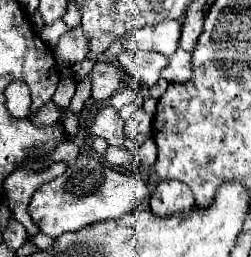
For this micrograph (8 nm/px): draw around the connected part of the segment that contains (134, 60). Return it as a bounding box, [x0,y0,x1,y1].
[118,52,168,86]

